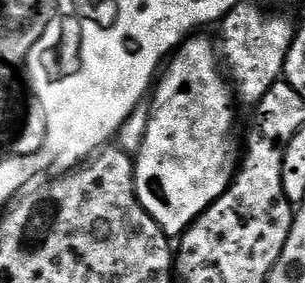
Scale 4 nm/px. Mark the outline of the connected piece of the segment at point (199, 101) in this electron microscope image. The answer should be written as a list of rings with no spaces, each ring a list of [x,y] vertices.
[[[197,33],[186,39],[164,64],[151,95],[153,105],[148,108],[146,137],[135,154],[137,200],[170,237],[184,235],[187,228],[226,191],[239,166],[239,139],[233,136],[237,127],[237,111],[233,108],[235,92],[219,62],[214,40],[212,43],[203,36]]]

